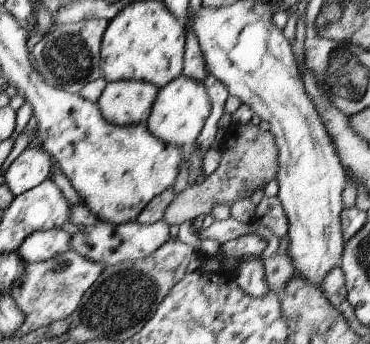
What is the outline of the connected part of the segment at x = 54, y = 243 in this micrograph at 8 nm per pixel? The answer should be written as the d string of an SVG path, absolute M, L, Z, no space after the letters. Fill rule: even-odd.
M48 229L48 231L38 231L28 235L16 253L26 265L32 263L42 263L52 257L60 257L70 249L70 235L64 233L62 229Z

